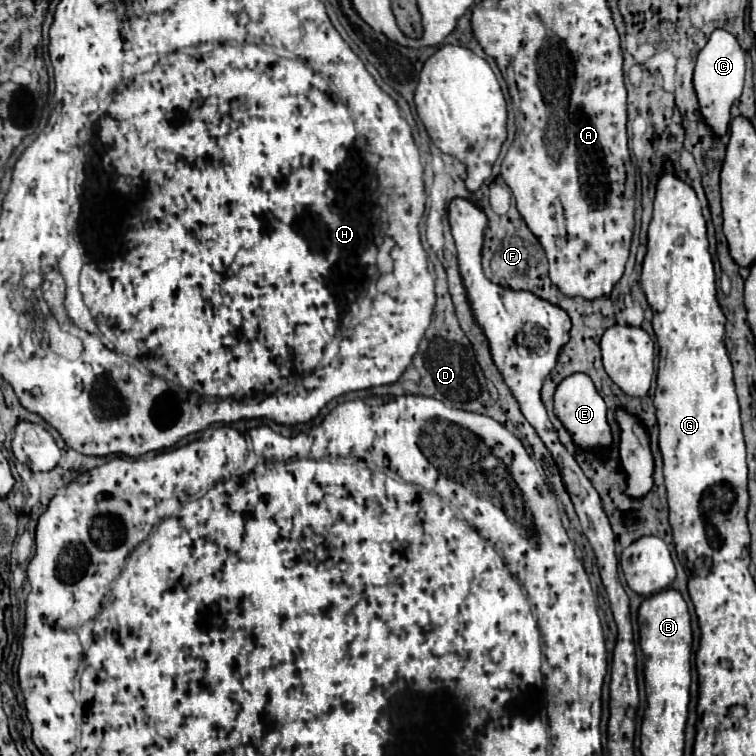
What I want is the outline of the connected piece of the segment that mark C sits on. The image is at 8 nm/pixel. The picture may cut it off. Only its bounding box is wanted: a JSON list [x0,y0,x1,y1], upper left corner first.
[694,30,744,136]

